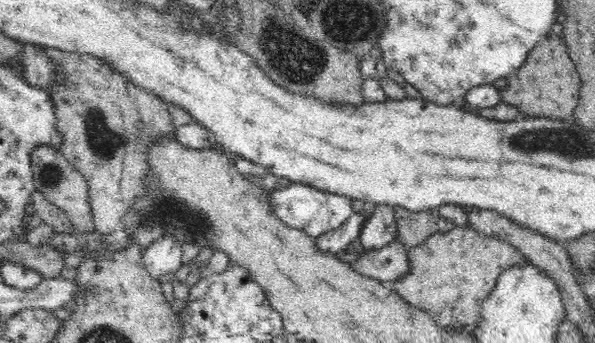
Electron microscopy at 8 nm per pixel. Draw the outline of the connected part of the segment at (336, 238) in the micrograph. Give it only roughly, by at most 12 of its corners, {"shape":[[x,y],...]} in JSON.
{"shape":[[372,210],[352,214],[344,225],[315,238],[317,249],[332,254],[359,237]]}

